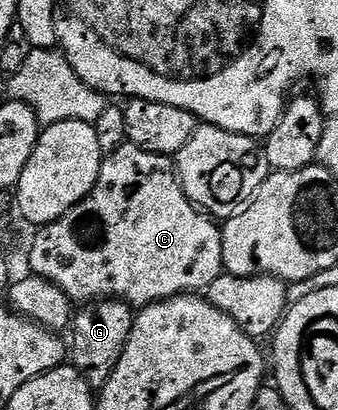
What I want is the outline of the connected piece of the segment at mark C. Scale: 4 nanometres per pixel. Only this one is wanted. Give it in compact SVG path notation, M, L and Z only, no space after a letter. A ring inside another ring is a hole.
M122 144L117 147L114 153L106 155L103 159L101 172L97 176L97 184L91 189L90 194L73 207L70 212L63 214L58 221L42 227L36 234L39 235L36 236L35 243L31 246L30 273L58 286L75 304L90 304L96 300L118 300L131 308L152 306L155 302L166 301L167 298L191 296L196 292L206 291L207 287L214 284L225 270L223 264L223 232L220 223L210 214L200 210L187 197L187 194L183 191L183 185L179 183L176 167L168 155L155 154L152 150L142 146Z

